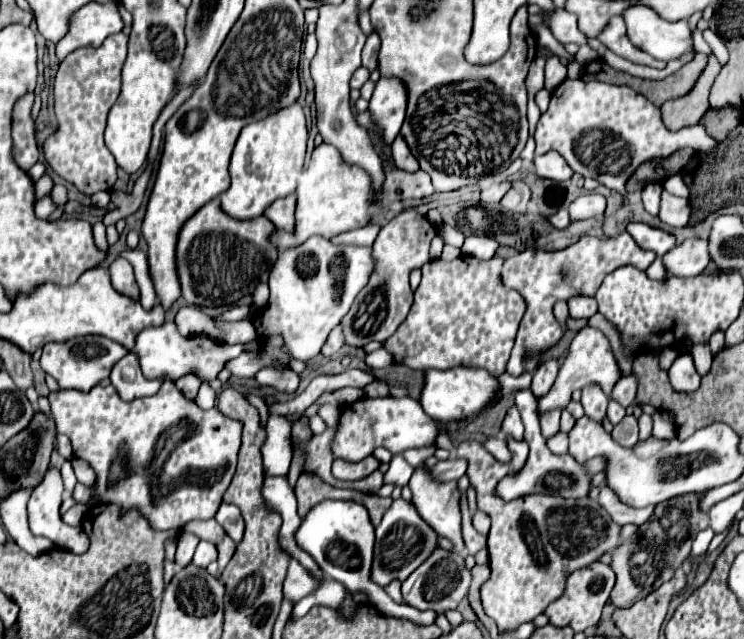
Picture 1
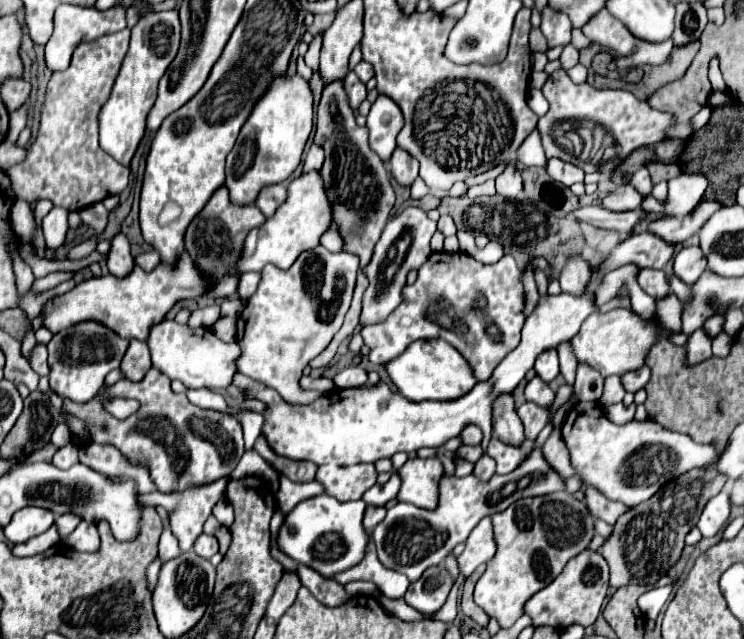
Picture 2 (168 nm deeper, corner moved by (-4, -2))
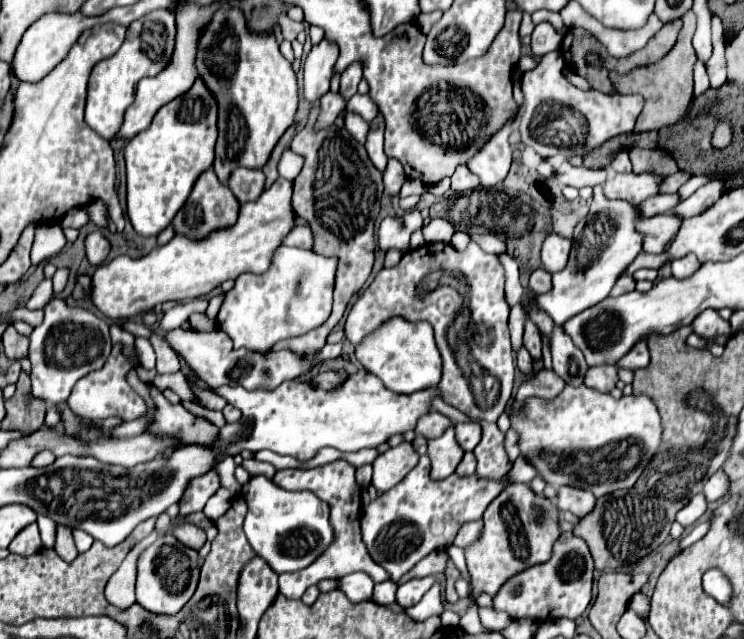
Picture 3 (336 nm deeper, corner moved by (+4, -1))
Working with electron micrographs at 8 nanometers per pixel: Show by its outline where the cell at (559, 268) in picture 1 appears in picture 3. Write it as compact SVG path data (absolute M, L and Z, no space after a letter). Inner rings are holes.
M669 212L639 220L637 230L639 234L643 234L643 252L663 254L663 250L679 232L679 228L681 228L681 220Z

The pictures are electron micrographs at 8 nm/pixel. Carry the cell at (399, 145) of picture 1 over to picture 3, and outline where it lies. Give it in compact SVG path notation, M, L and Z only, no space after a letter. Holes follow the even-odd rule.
M389 158L387 162L387 168L383 172L383 184L385 184L385 194L389 196L397 196L401 186L405 182L405 172L403 172L403 166L399 160L395 158Z

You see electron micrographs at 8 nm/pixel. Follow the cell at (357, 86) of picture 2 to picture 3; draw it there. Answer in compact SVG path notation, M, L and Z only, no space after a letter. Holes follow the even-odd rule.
M327 92L327 94L323 94L323 98L319 100L319 104L321 104L323 110L321 110L321 114L319 114L317 128L325 128L327 124L335 122L335 118L337 118L339 114L343 114L345 108L347 108L347 100L341 98L339 92Z

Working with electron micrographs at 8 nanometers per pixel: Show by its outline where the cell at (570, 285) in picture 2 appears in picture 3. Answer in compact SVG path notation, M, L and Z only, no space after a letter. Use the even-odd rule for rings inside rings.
M549 234L543 242L543 250L541 250L541 260L543 260L543 268L551 274L563 270L563 266L567 266L567 258L571 254L573 242L559 236L559 234Z

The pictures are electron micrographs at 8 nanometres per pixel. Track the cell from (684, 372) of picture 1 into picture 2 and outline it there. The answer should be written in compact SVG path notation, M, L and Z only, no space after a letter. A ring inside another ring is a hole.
M703 329L695 331L687 343L687 365L701 363L701 361L709 359L711 355L713 355L711 353L711 337Z

